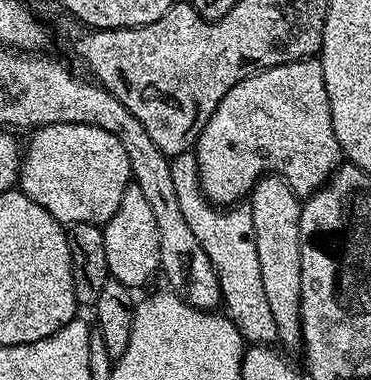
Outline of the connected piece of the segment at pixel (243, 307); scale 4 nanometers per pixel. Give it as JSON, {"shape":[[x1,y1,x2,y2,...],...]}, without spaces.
{"shape":[[193,154,173,156,170,159,170,168,172,185,176,185,176,197,180,201,180,209,184,212,184,221,188,221,192,233,196,233,204,253,208,253,208,261,212,261,218,274,222,290,221,306,226,318,234,322,247,344,262,345,262,327,258,331,250,327,250,317,254,317,256,313,260,315,260,311,268,306,264,284,260,278,260,257,256,253,256,239,250,239,248,243,246,239,232,239,230,235,234,233,224,233,224,223,230,225,230,221,224,221,230,219,230,210,206,200,206,195,198,184,198,161]]}

